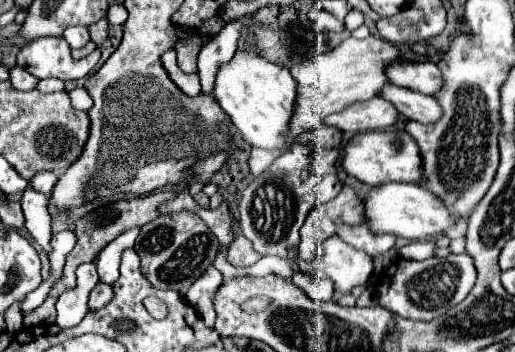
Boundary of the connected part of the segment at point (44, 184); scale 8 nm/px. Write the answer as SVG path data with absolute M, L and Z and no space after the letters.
M41 172L41 174L37 174L37 178L31 180L31 186L33 186L37 192L51 194L55 182L57 182L57 176L55 176L53 172Z

